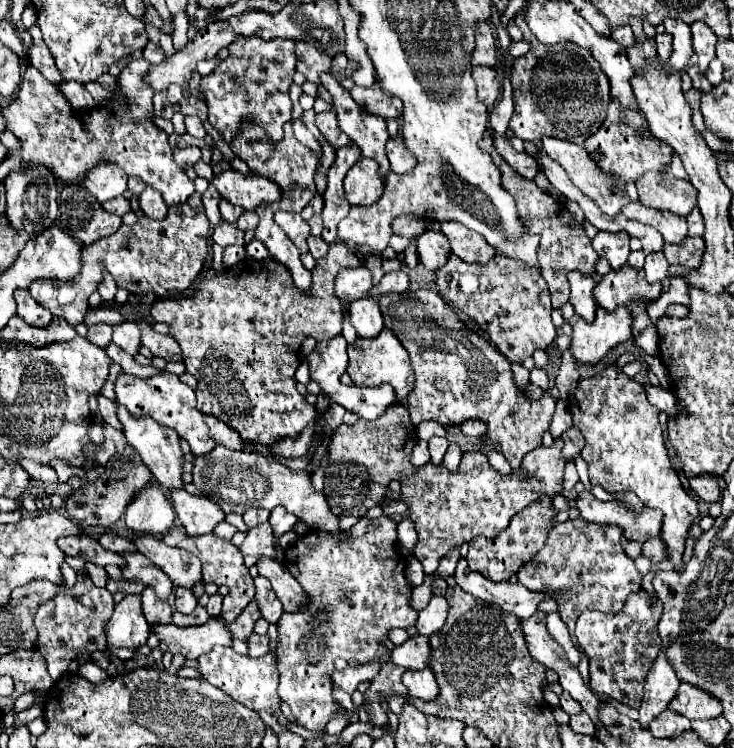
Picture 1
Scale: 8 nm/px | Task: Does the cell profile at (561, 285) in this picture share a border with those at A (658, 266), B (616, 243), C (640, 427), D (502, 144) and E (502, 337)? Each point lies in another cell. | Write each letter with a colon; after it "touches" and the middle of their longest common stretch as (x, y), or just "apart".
A: apart
B: touches (594, 249)
C: apart
D: touches (507, 162)
E: touches (547, 287)

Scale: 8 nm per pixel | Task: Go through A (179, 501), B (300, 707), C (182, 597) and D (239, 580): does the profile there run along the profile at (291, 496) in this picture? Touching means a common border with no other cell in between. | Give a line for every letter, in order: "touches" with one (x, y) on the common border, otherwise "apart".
A: touches (217, 504)
B: touches (331, 533)
C: apart
D: apart

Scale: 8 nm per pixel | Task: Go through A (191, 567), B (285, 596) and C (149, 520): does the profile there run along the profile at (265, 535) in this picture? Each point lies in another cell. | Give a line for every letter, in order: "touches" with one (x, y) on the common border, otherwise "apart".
A: apart
B: touches (271, 558)
C: apart

